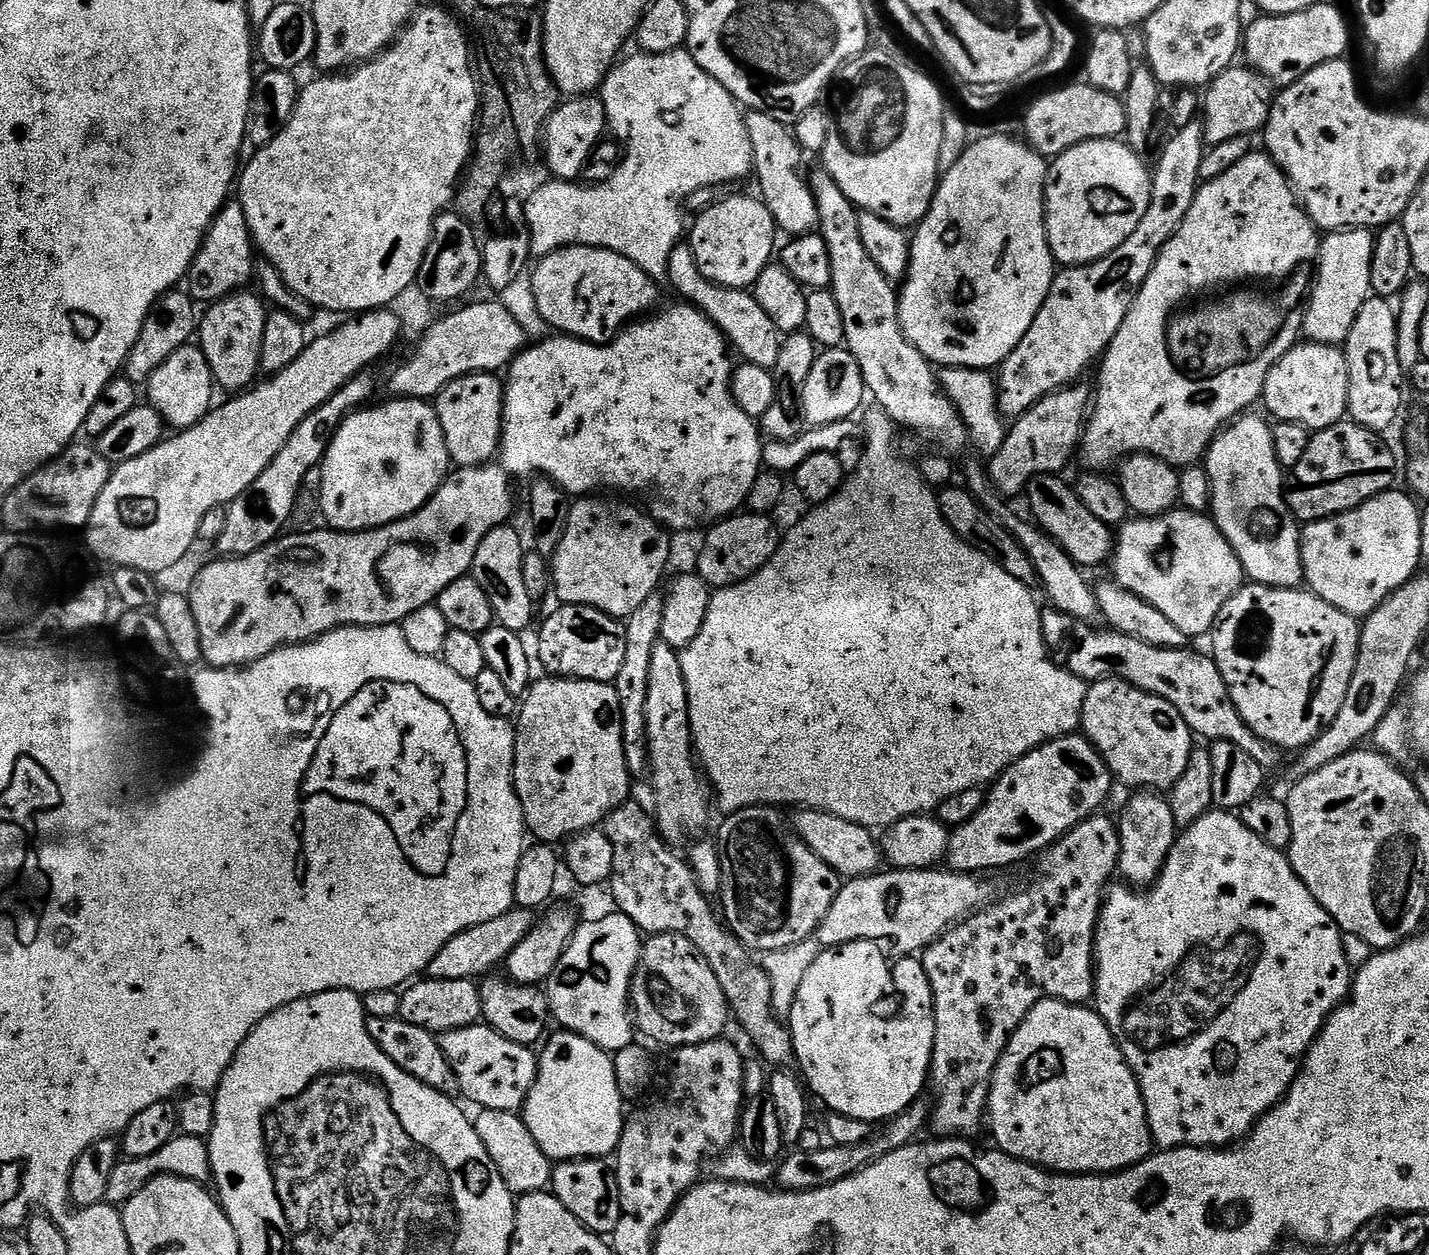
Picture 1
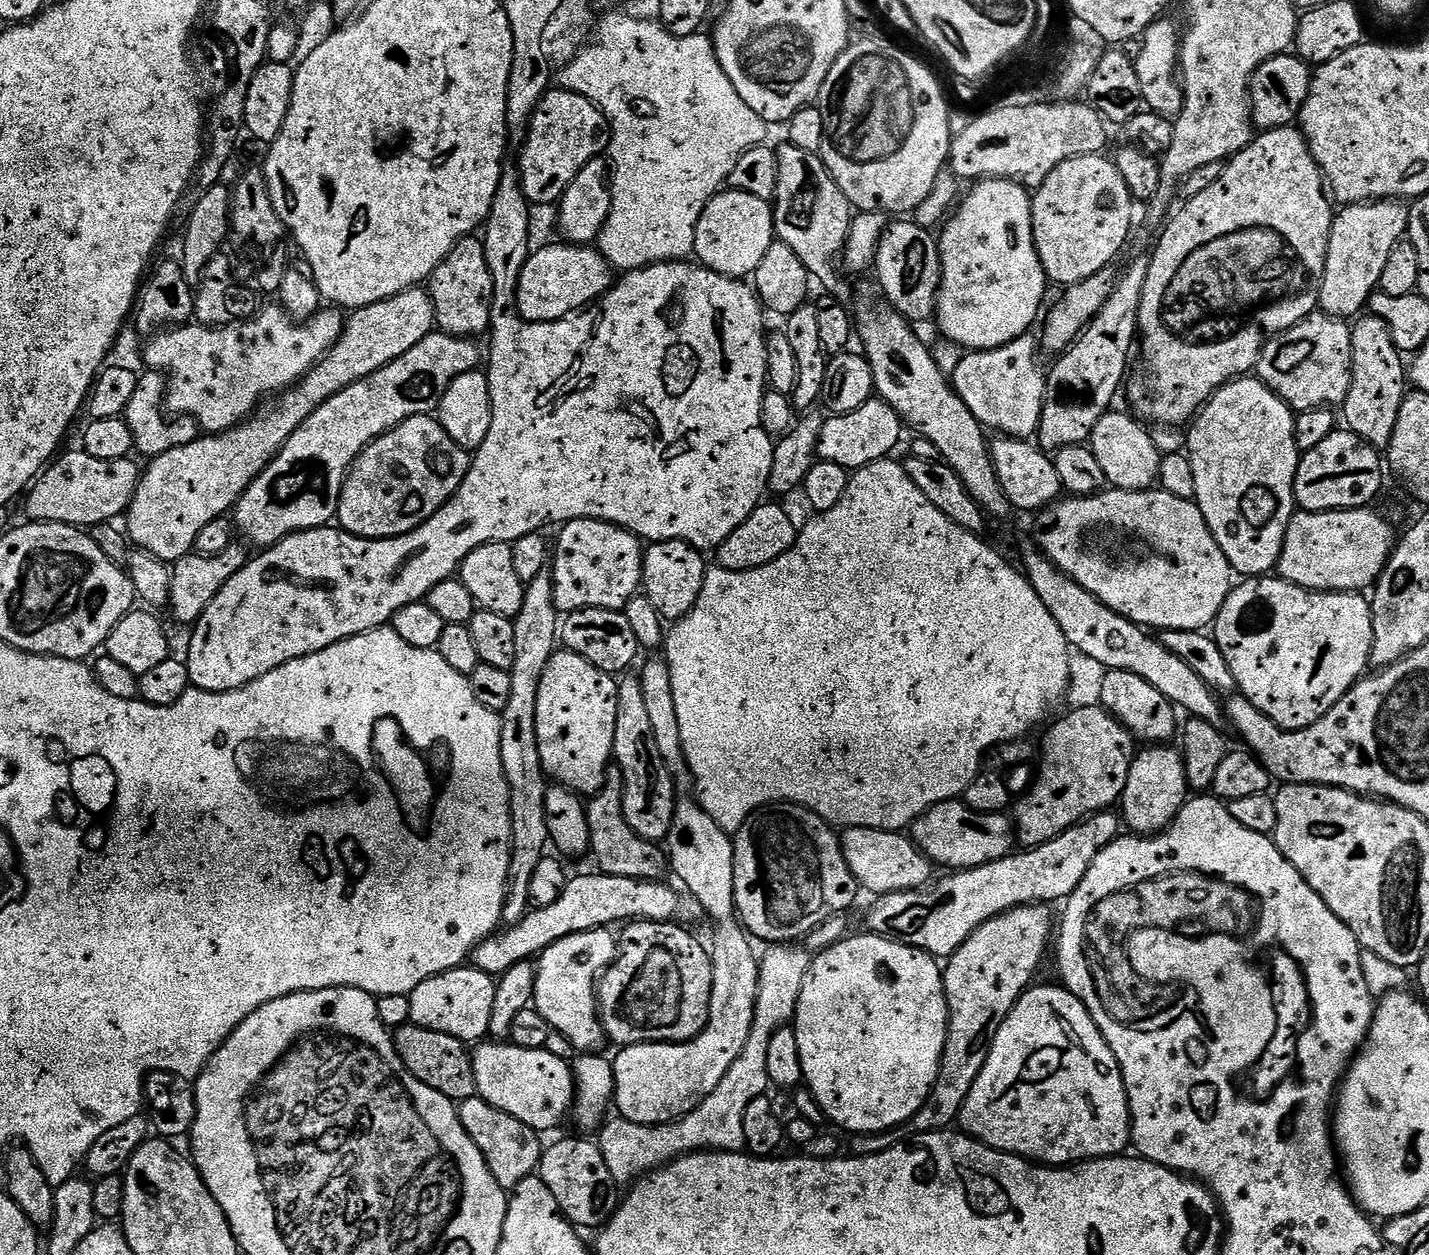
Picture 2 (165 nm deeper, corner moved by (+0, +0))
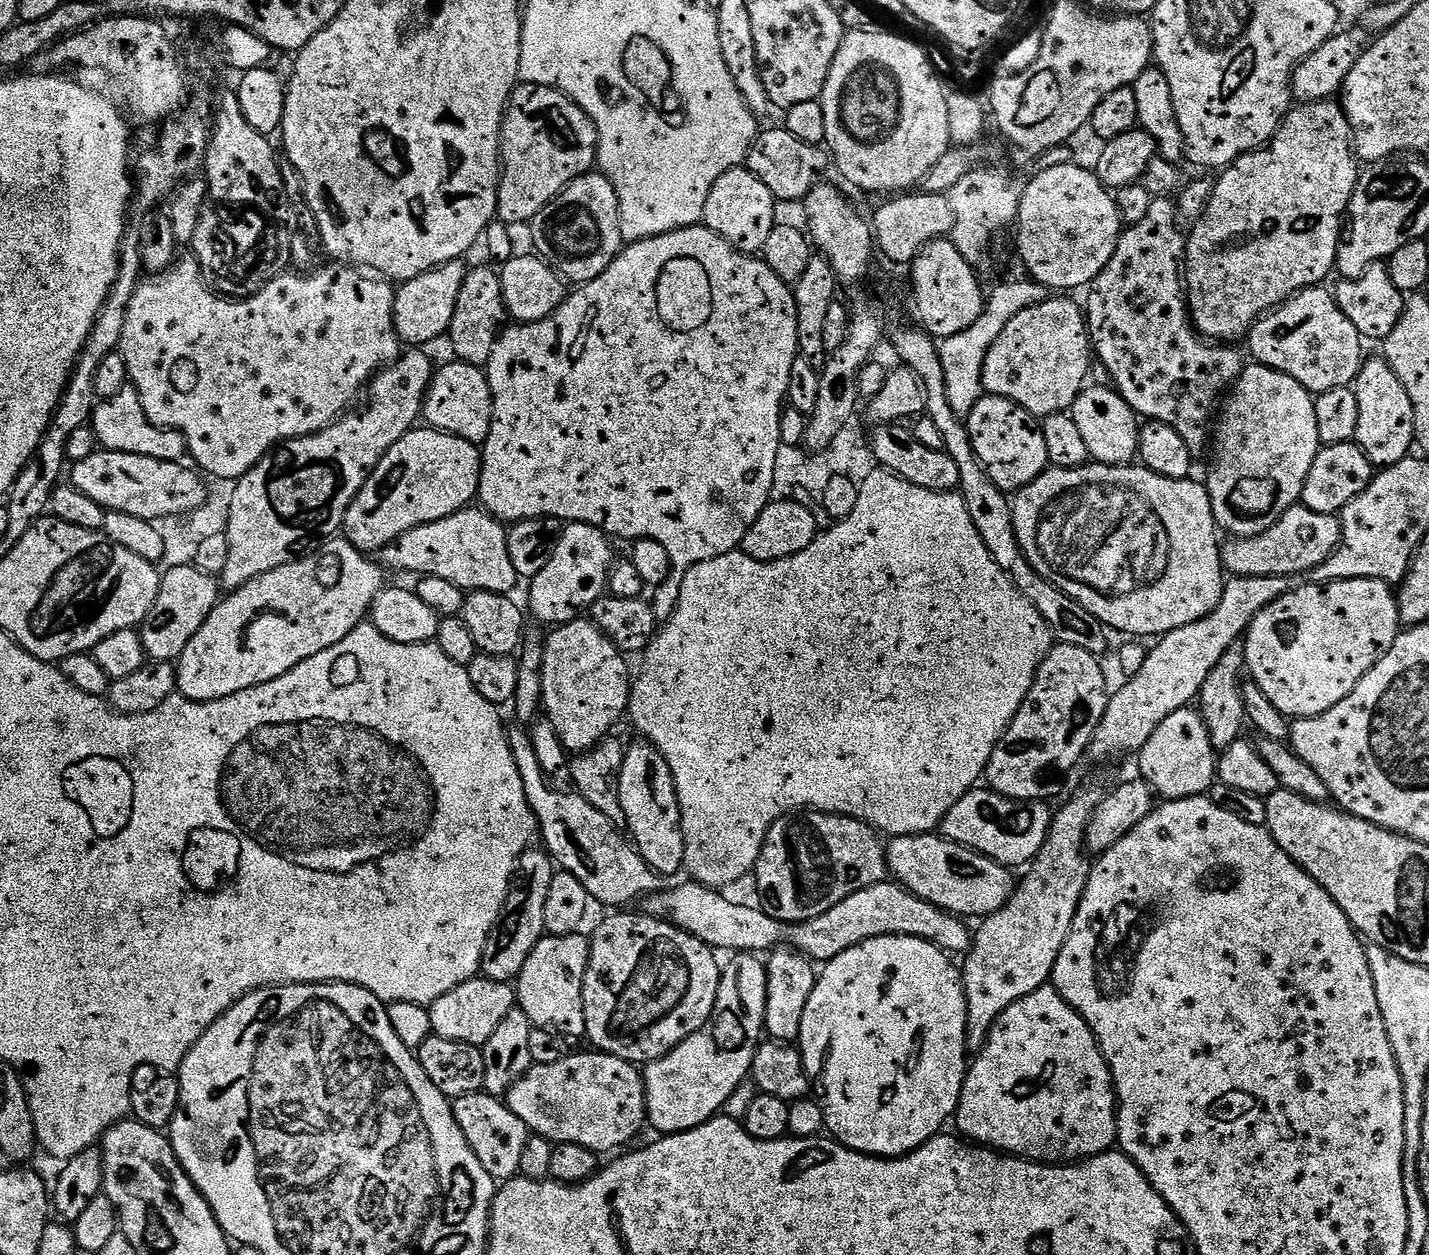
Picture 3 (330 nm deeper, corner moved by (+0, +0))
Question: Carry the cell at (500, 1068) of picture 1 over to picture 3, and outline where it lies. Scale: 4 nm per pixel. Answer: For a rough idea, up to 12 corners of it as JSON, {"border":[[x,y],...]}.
{"border":[[533,1064],[506,1103],[553,1145],[615,1153],[645,1127],[641,1069]]}

